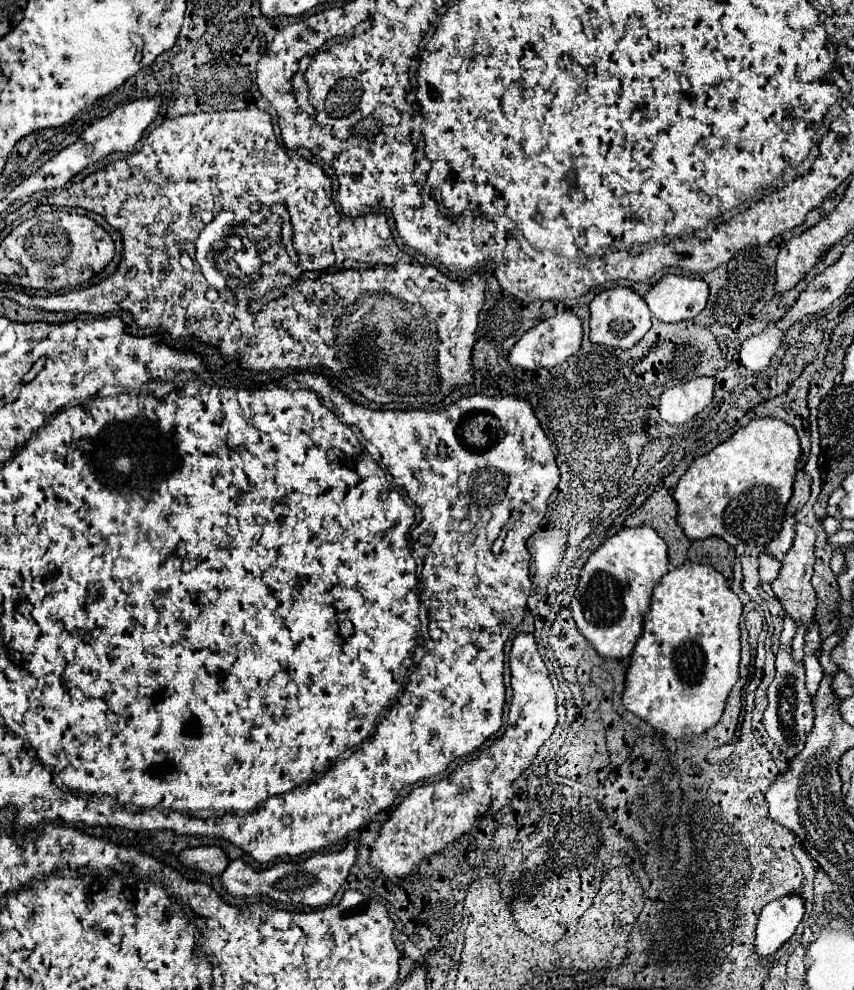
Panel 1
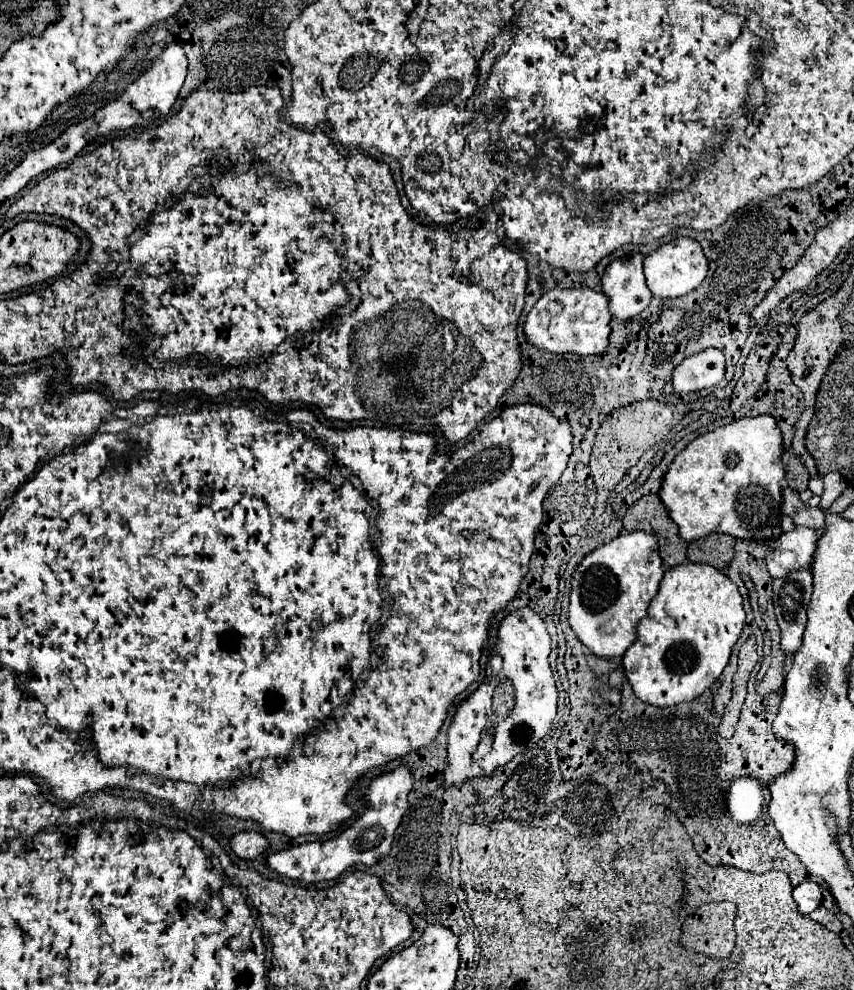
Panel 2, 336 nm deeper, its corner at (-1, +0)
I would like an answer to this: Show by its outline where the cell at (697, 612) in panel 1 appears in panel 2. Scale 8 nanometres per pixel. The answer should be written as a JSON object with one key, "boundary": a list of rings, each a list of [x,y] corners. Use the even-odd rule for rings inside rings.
{"boundary":[[[680,563],[666,571],[660,591],[648,605],[648,615],[638,623],[638,637],[626,649],[622,665],[638,699],[650,705],[678,705],[698,699],[722,675],[732,647],[744,627],[742,595],[726,575],[704,563]]]}

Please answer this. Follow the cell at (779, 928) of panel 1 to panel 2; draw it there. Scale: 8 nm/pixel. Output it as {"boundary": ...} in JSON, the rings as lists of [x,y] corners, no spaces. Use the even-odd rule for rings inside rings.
{"boundary":[[[804,881],[792,889],[792,897],[798,905],[812,905],[812,911],[822,903],[820,885],[814,881]]]}

